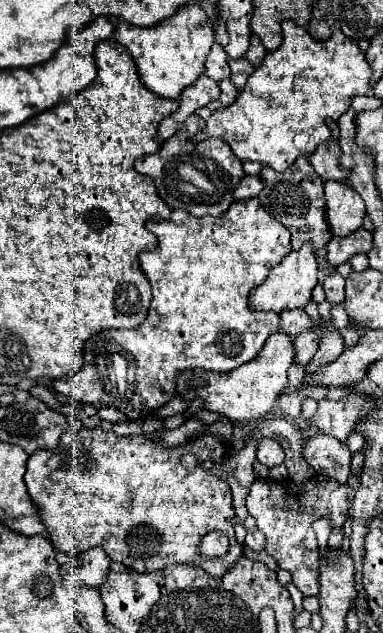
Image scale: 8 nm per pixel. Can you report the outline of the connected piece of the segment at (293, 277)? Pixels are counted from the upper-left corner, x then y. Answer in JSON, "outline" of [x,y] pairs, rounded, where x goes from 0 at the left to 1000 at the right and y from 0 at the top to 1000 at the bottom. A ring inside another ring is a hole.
{"outline":[[[796,384],[781,397],[760,397],[728,419],[702,428],[702,438],[655,460],[650,488],[655,491],[718,491],[734,494],[744,488],[796,488],[812,476],[812,460],[828,450],[828,412],[807,384]]]}

